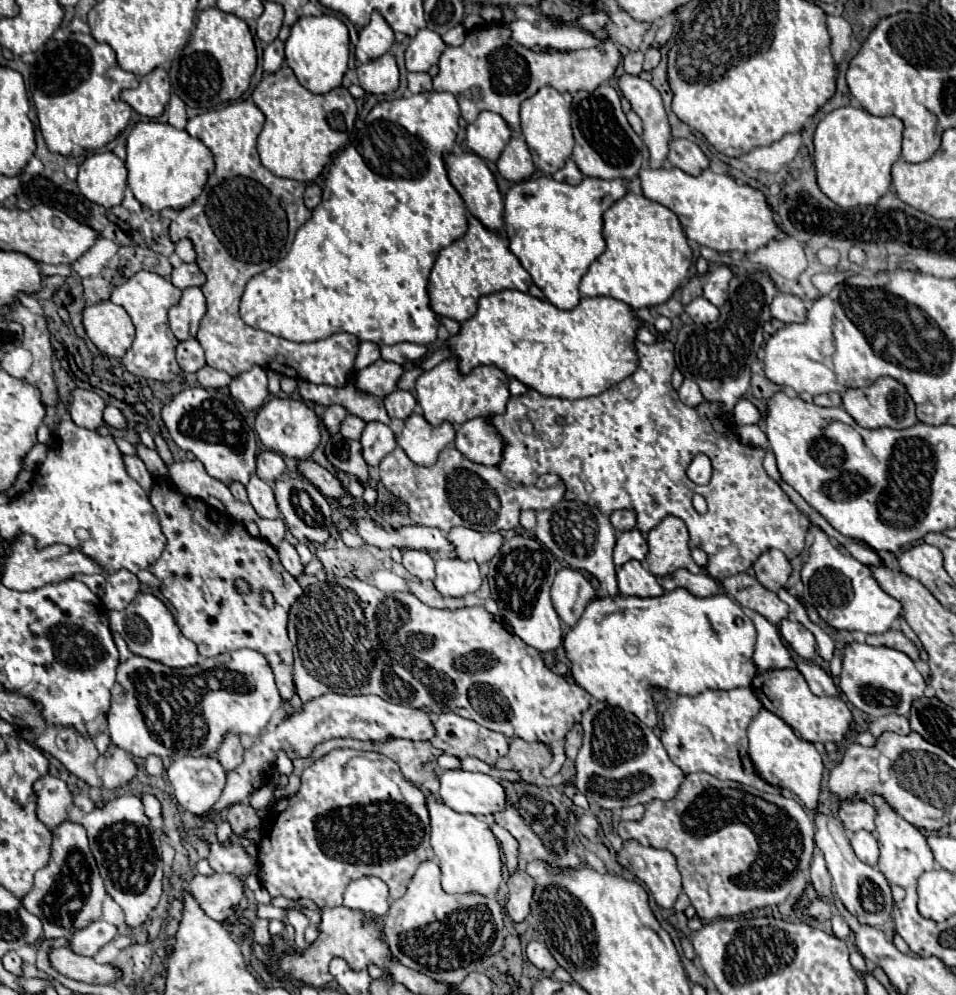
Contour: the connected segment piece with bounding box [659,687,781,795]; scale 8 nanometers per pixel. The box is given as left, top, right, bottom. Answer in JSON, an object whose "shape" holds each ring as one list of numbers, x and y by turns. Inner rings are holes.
{"shape":[[659,689,667,699,669,707,663,715,665,731,661,741,669,753,669,759,681,767,683,773,705,771,717,779,733,779,743,785,757,787,765,793,781,795,781,787,775,787,755,773,747,751,747,727,759,711,761,703,751,689,729,689,729,691,705,691,695,697,677,695]]}

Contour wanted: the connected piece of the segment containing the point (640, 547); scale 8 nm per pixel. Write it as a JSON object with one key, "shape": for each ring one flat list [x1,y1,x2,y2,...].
{"shape":[[637,529,625,531,625,533,619,535,617,545,615,545,615,553,613,553,613,559,615,559,617,567,625,565,631,559,643,561,645,555,647,555,647,541]]}

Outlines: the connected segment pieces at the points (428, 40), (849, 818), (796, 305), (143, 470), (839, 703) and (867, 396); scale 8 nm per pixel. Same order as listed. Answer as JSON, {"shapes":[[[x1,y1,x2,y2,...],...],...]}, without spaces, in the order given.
{"shapes":[[[421,29,409,43,405,51,407,71,429,71,429,67,439,63,441,53,445,51,445,43,439,35,429,29]],[[855,799,851,803,843,803,839,805,839,819,843,821,847,831,875,831,875,817,877,811,869,801,861,801]],[[779,293,771,303,771,315,773,319,779,319,791,325,791,323,803,323,807,319,807,309,799,297]],[[125,455,125,467,129,471,129,475,145,489,147,495,151,495,151,489,153,489,153,475,147,471,147,467,143,465,143,461,139,457,131,457,131,455]],[[775,669,763,673,763,683,759,689,757,683,757,697,761,699,763,707,779,715,789,727,799,731,801,739,809,743,827,743,835,741,841,743,849,731,851,725,851,711,847,709,847,703,843,699,831,699,831,697,817,697,807,687,805,677,795,669]],[[879,377,871,385,863,389,849,389,843,395,843,405,845,411,865,429,875,429,875,427,891,427,891,429,907,429,917,423,915,417,915,403,909,397,907,389,893,377]]]}

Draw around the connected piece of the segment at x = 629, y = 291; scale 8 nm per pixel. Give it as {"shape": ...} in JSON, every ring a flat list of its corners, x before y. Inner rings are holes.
{"shape":[[627,193,605,211,603,221,607,249,591,263,587,275,581,279,581,295,611,297,627,303,633,311,669,301,679,283,687,279,693,261,677,215,661,203,643,199,643,195]]}

